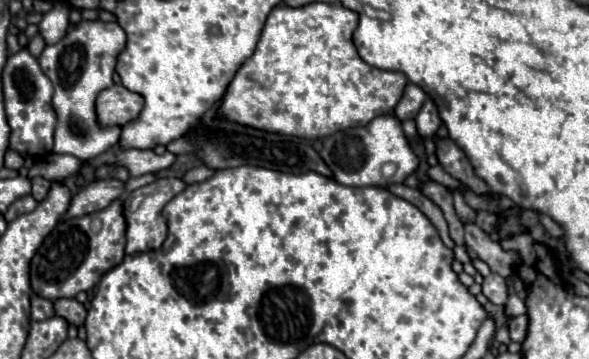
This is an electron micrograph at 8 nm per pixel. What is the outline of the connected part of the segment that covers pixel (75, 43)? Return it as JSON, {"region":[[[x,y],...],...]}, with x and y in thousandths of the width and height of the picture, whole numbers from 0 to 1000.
{"region":[[[136,61],[122,72],[115,95],[75,134],[68,156],[68,189],[85,217],[92,240],[88,295],[95,312],[95,373],[92,373],[92,423],[122,429],[136,446],[156,446],[166,429],[187,418],[204,390],[204,351],[177,357],[163,329],[163,267],[170,251],[190,240],[190,206],[197,189],[200,150],[214,128],[214,95],[200,61]]]}

